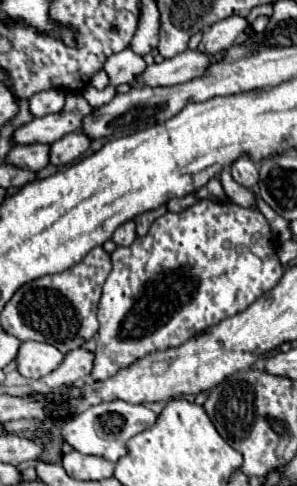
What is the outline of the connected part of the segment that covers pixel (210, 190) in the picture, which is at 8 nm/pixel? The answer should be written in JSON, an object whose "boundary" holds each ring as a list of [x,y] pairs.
{"boundary":[[[210,179],[200,191],[196,191],[198,199],[216,199],[218,203],[230,203],[230,197],[224,193],[220,179]]]}

